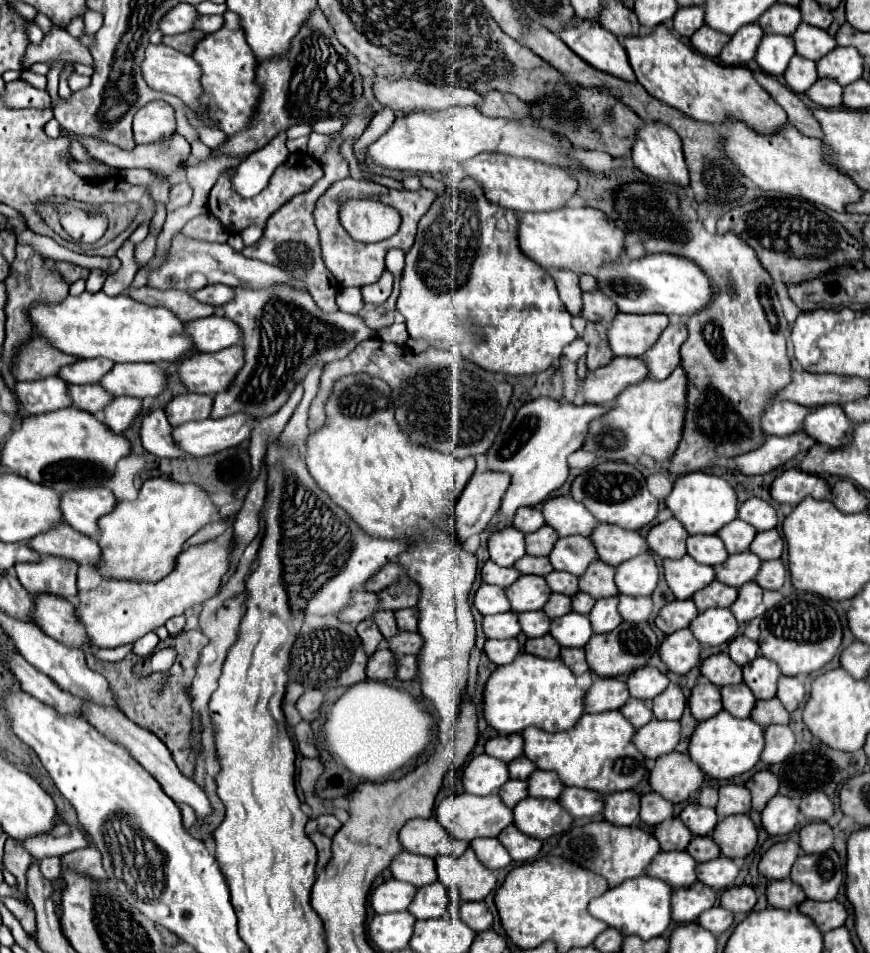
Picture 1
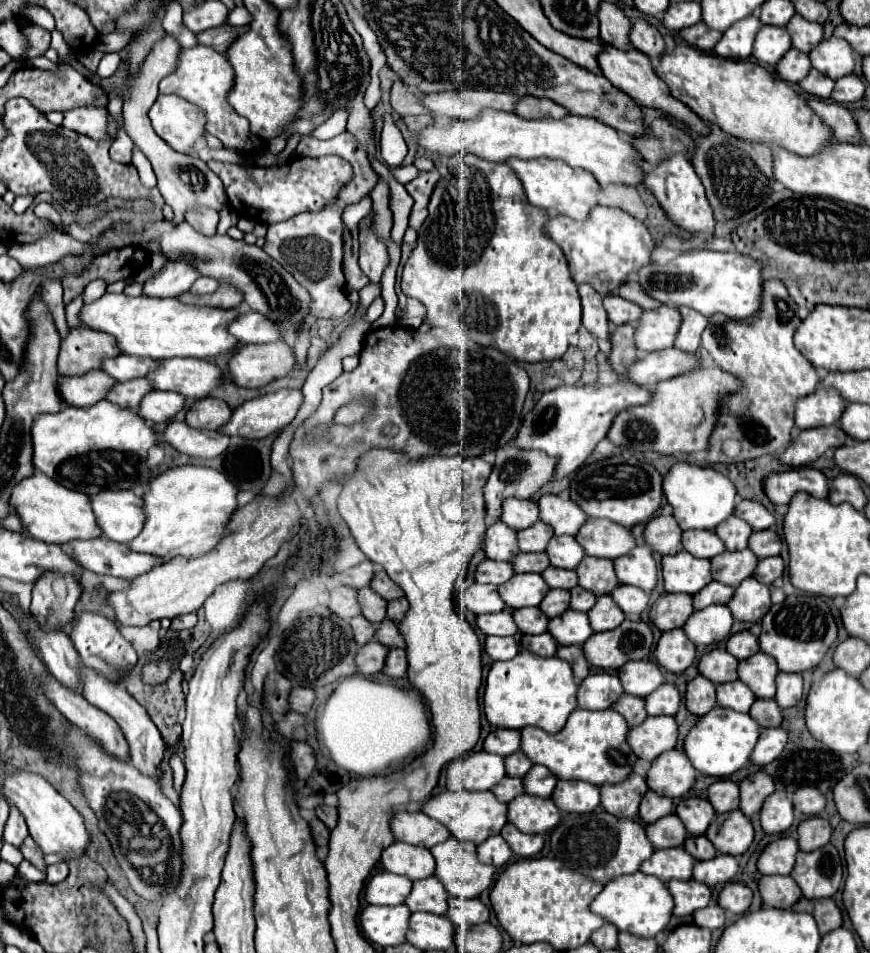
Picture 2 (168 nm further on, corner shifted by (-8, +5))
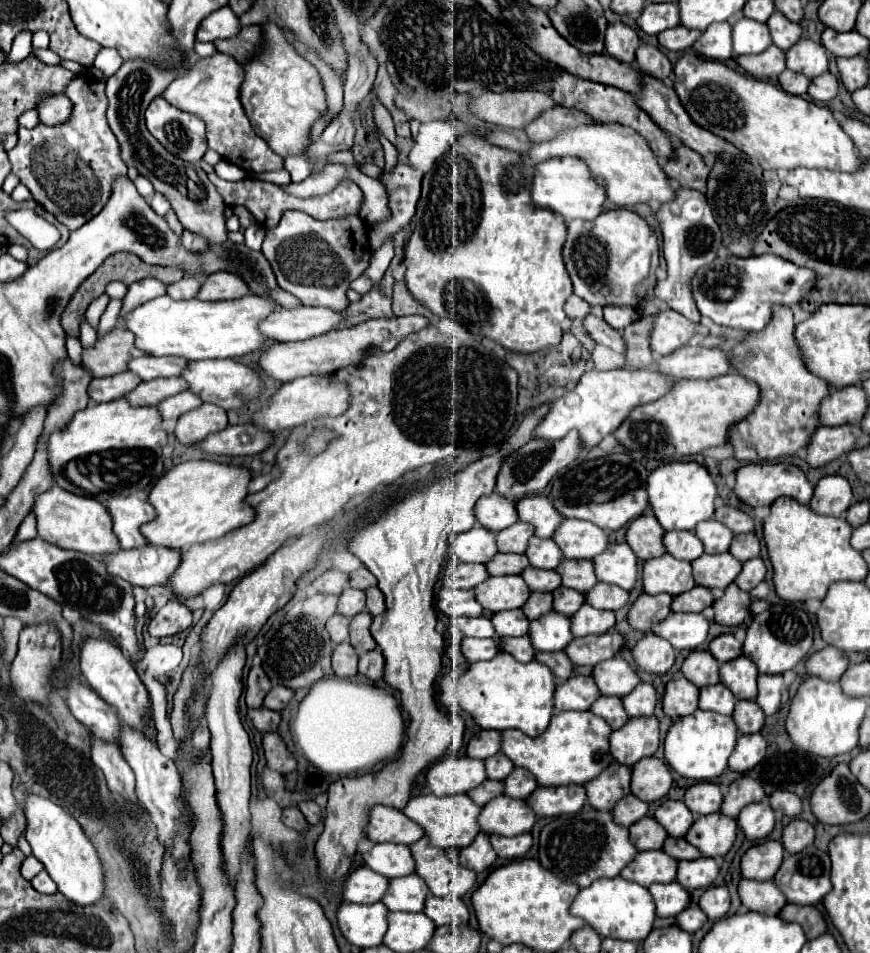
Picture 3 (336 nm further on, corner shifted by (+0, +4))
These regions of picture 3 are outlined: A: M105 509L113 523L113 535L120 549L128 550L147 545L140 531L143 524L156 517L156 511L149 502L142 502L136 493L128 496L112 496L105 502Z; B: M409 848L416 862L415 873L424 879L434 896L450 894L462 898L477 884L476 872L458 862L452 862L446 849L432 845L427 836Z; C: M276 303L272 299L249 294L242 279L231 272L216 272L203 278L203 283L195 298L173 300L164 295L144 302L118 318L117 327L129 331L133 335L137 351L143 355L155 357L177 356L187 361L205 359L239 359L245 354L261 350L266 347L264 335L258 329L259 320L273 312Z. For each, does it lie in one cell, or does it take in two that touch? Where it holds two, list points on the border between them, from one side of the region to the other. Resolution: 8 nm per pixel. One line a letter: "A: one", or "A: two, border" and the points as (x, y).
A: one
B: one
C: two, border (248, 294), (235, 299), (216, 301), (195, 298)

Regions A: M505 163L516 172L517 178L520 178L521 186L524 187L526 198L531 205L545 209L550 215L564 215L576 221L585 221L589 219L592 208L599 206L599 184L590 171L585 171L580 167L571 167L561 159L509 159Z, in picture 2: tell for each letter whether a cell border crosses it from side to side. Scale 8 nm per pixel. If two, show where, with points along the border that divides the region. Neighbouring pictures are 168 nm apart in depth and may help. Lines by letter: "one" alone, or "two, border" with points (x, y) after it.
A: one

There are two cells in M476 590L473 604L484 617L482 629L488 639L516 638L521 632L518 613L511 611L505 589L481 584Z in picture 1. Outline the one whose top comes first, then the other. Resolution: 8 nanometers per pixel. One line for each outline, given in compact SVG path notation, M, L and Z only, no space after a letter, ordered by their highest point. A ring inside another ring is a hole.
M481 584L476 590L473 604L482 616L511 611L511 604L505 596L505 589L495 585Z
M509 611L483 617L482 629L488 639L516 638L521 632L517 612Z

